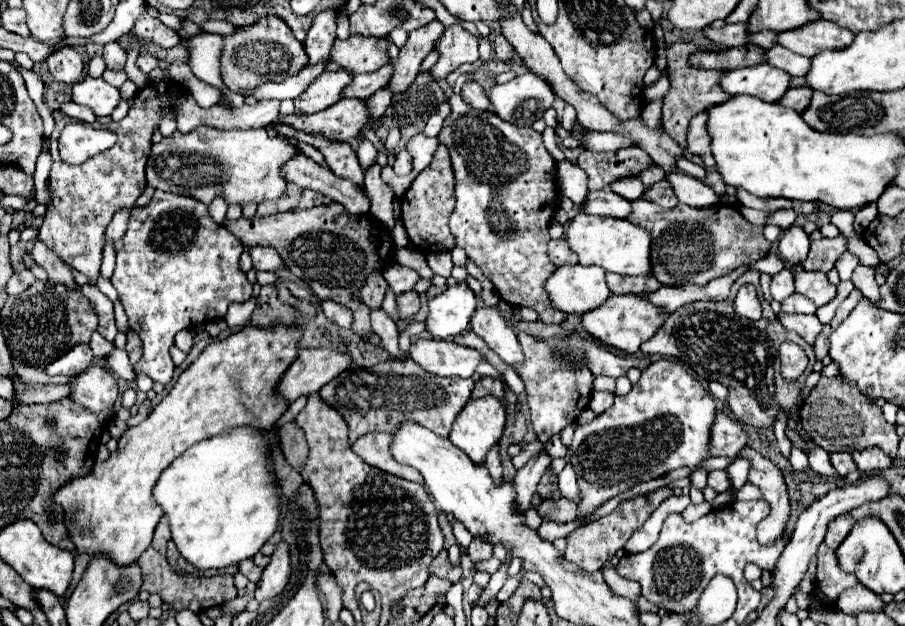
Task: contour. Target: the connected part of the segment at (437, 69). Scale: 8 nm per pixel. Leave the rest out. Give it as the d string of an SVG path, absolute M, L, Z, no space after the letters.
M460 24L450 26L438 40L436 48L440 50L440 60L428 72L432 78L446 78L458 66L478 60L478 38L464 30Z

